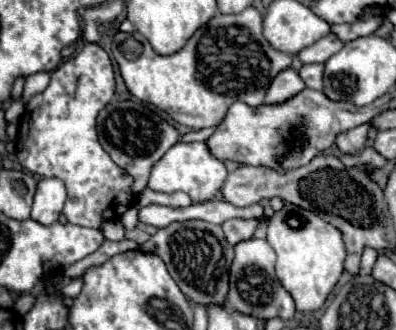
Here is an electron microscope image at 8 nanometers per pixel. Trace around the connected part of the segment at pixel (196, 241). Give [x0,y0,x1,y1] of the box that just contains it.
[143,220,233,306]

